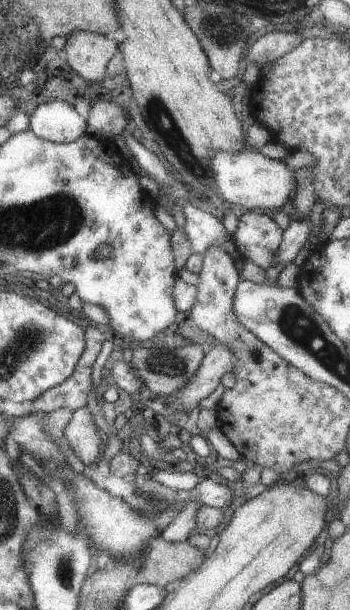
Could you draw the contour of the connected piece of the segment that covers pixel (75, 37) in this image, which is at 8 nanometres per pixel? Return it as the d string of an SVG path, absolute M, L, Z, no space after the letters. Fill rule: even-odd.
M74 30L67 37L63 57L72 70L87 82L106 78L106 68L114 56L117 42L106 35L88 30Z

